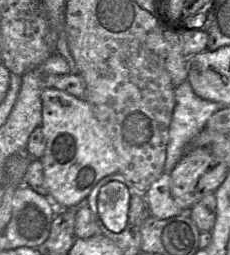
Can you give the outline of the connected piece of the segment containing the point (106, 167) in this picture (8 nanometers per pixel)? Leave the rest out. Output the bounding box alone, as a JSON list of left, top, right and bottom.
[40,88,119,209]

